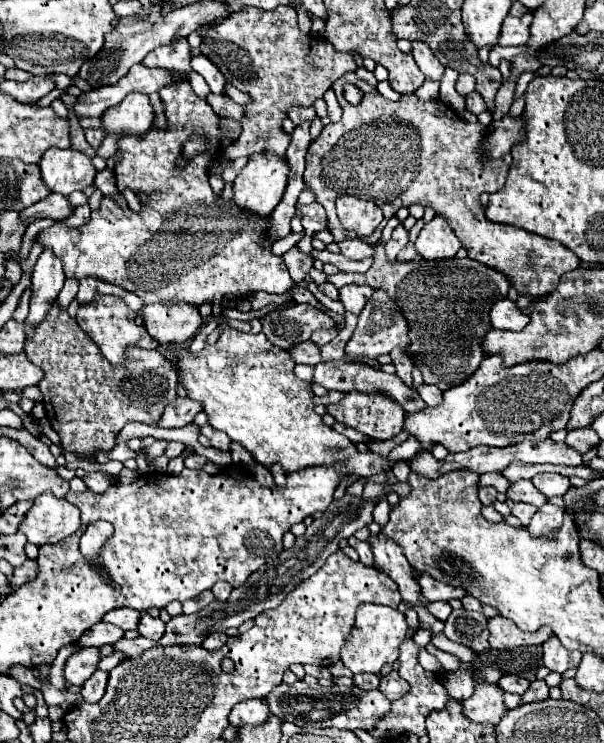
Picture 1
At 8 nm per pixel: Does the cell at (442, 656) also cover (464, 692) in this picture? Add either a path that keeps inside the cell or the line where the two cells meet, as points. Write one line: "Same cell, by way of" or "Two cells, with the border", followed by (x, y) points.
Two cells, with the border (442, 673), (453, 673), (454, 671), (459, 671), (462, 668), (463, 662)

